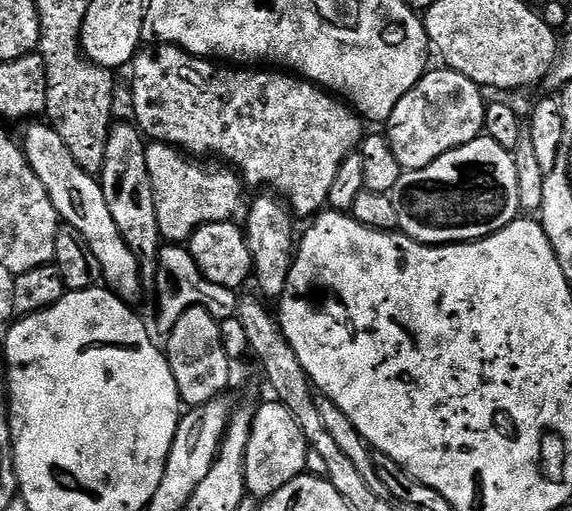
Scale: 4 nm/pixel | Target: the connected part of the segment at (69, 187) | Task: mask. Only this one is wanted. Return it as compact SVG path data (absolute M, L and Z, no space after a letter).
M38 120L27 126L30 127L27 128L26 135L20 138L22 151L26 153L28 164L32 168L32 172L36 172L40 184L44 184L44 188L48 188L48 196L56 208L59 219L65 225L76 228L80 232L80 236L84 236L84 240L88 240L88 245L92 247L92 252L100 264L102 282L108 289L128 303L137 303L137 298L144 294L141 270L138 267L136 256L128 248L124 236L120 234L120 229L116 226L116 221L112 218L111 209L108 208L108 203L104 198L101 181L95 175L84 172L84 168L80 168L80 164L76 164L76 160L72 160L72 152L68 152L68 144L64 144L64 140L60 140L57 132L45 121Z

